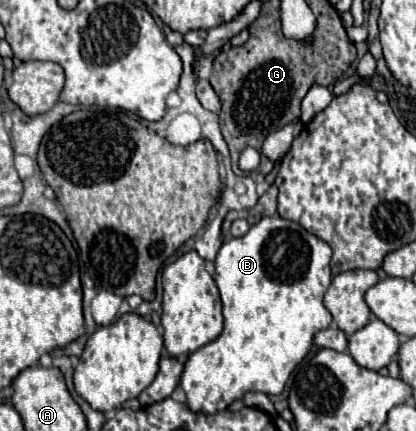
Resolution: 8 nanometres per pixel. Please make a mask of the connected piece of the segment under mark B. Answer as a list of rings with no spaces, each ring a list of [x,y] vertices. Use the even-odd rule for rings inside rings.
[[[280,215],[262,217],[246,235],[232,237],[222,243],[214,261],[214,281],[224,305],[224,331],[212,343],[194,351],[184,365],[182,389],[186,391],[188,407],[192,411],[222,411],[234,399],[242,399],[246,391],[262,391],[266,395],[282,393],[294,367],[308,355],[314,333],[332,323],[332,315],[322,303],[332,281],[330,257],[332,249],[328,243],[308,233],[296,221],[282,219]]]

